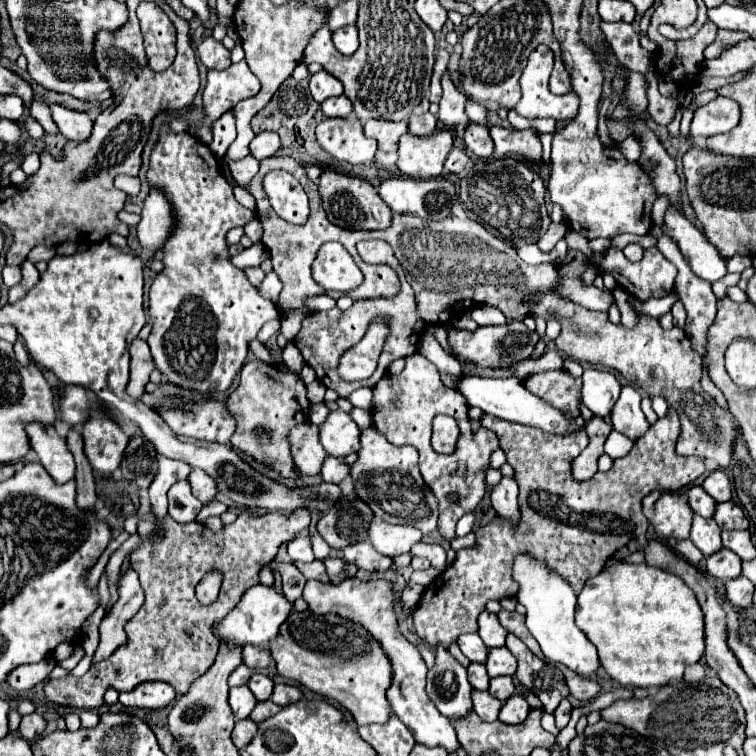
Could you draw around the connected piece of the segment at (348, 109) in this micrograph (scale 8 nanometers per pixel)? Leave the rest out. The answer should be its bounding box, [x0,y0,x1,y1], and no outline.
[323,96,353,118]

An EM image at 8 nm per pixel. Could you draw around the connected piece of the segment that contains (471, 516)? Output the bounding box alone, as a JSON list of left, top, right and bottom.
[456,511,476,537]

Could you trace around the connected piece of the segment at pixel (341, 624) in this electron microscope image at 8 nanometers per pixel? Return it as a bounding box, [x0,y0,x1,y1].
[269,612,391,724]

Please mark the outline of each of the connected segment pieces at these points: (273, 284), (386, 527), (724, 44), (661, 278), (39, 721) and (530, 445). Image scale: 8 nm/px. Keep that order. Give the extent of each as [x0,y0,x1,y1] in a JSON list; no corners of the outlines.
[[257,272,281,302],[369,522,421,558],[705,30,749,60],[599,246,677,300],[19,712,47,742],[415,408,705,650]]

